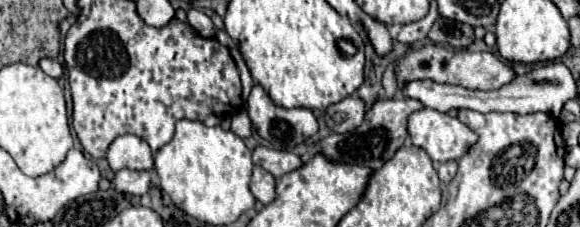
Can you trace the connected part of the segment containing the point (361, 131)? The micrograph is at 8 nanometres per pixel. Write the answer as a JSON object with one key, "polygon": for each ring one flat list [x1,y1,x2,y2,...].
{"polygon":[[391,98,381,100,367,110,363,124,349,134,329,134,321,140,321,154,335,164,359,164,371,170,381,168,401,146,407,136,407,116,421,110,423,104,413,98]]}

